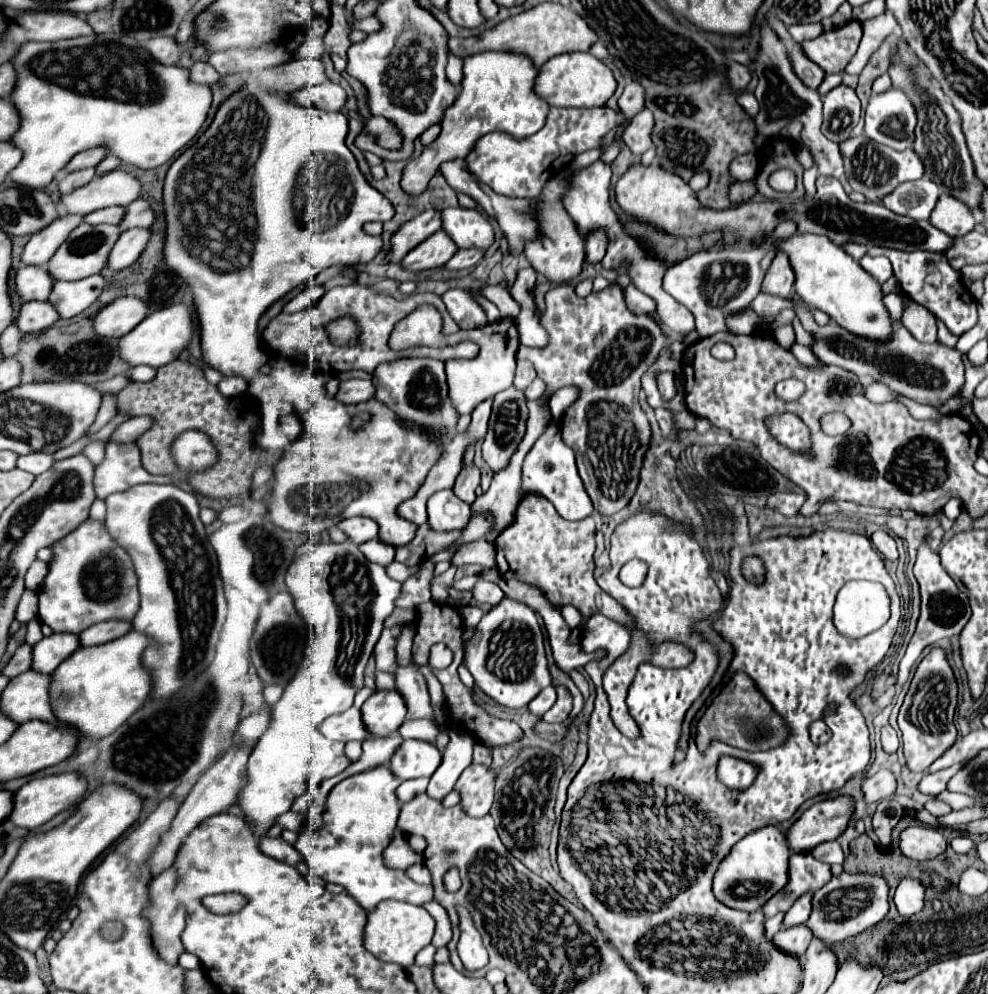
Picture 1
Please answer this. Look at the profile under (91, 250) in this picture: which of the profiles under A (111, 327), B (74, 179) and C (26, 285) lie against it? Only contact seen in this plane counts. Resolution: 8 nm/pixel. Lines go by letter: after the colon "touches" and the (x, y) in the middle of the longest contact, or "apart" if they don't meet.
A: apart
B: apart
C: touches (48, 274)

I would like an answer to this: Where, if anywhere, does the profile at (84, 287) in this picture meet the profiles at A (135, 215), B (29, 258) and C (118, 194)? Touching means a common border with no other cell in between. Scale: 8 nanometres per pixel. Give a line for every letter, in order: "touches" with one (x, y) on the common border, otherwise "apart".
A: apart
B: apart
C: apart

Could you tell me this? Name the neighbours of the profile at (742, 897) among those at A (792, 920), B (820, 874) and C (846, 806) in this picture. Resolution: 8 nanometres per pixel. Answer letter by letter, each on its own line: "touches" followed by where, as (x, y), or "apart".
A: apart
B: touches (781, 887)
C: touches (786, 841)

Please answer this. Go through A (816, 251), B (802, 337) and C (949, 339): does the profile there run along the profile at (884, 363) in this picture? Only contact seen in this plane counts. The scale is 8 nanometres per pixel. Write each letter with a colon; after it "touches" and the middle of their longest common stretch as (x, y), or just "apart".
A: touches (864, 337)
B: touches (815, 339)
C: touches (945, 344)

